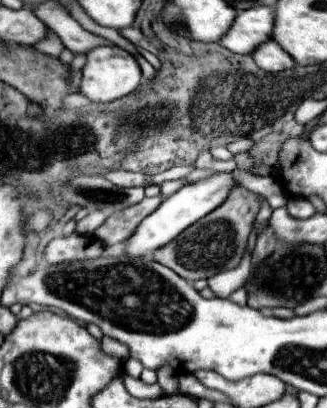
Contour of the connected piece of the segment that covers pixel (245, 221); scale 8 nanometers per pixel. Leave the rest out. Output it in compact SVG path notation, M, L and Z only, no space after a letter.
M236 186L228 198L212 210L208 216L186 228L176 240L172 240L168 246L154 252L154 260L164 264L166 268L172 268L178 276L184 280L200 280L210 278L216 272L236 268L240 264L240 258L246 250L248 236L252 230L252 224L256 220L258 208L260 208L260 196L254 192L248 192L242 186Z

